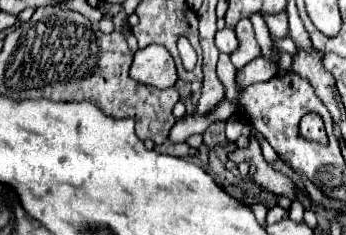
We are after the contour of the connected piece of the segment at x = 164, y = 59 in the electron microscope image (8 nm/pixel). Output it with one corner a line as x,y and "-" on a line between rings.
154,44
146,46
144,50
138,50
130,68
130,76
136,82
154,86
154,88
170,88
176,84
176,66
174,58
166,48

